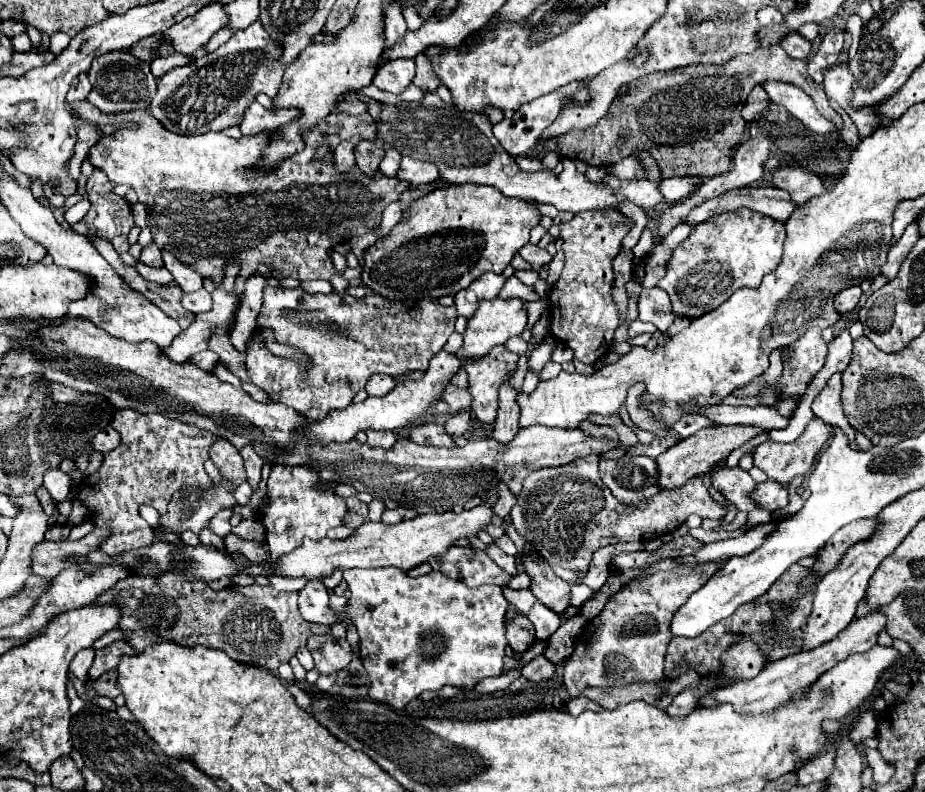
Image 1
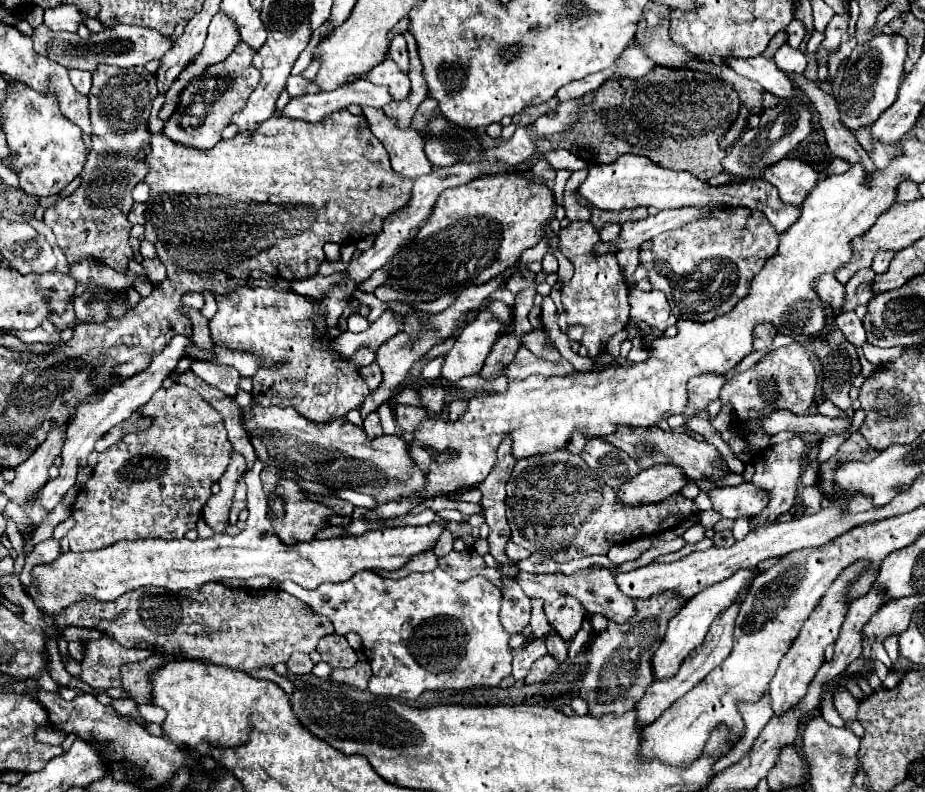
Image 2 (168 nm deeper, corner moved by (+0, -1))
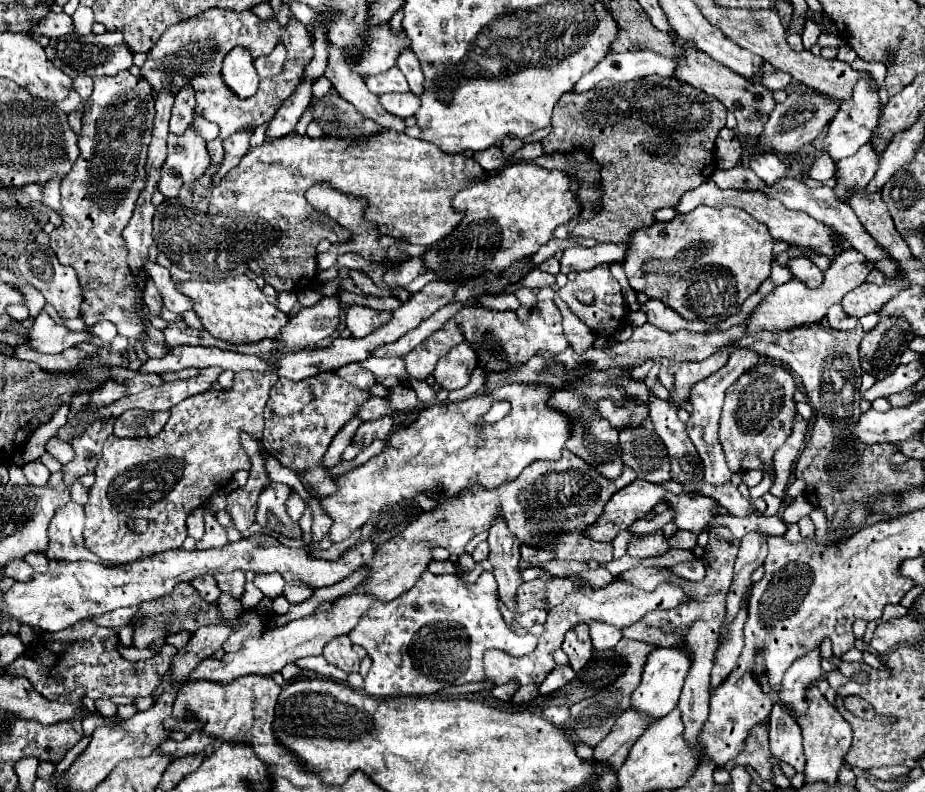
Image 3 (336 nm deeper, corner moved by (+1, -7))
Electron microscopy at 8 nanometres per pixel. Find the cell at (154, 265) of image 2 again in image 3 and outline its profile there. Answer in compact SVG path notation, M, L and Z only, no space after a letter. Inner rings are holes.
M149 280L149 284L147 284L147 288L145 288L145 306L149 308L149 312L151 312L151 316L159 316L161 314L161 308L163 308L163 304L161 304L161 300L159 300L159 290L155 288L155 284L153 284L153 280Z

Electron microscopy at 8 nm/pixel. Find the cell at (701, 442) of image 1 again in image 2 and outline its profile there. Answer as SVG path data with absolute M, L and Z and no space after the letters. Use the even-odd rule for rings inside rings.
M658 464L642 470L632 482L626 482L618 494L618 502L626 506L662 502L664 498L678 494L686 486L688 478L676 464Z

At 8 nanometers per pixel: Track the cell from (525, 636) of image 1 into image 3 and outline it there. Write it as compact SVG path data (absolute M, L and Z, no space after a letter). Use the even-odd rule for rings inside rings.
M497 518L495 524L489 530L489 562L495 568L493 576L499 584L499 596L507 604L509 610L513 610L515 604L515 592L521 584L521 576L517 572L519 558L521 558L521 542L517 536L513 536L507 530L507 524L503 518Z

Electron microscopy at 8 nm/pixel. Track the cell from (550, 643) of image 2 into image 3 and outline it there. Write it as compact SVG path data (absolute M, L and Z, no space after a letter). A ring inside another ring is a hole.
M557 666L557 668L545 678L545 682L539 686L539 694L541 694L541 696L547 696L547 694L551 694L551 692L563 688L563 686L567 686L573 678L575 678L575 672L571 670L571 666Z

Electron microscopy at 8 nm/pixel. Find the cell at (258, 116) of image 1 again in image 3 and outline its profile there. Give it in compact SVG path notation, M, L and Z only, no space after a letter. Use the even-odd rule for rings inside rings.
M405 92L405 94L383 94L383 96L379 96L379 102L385 106L387 112L393 112L395 116L401 116L401 118L415 116L415 112L421 106L421 98L415 96L413 92Z

